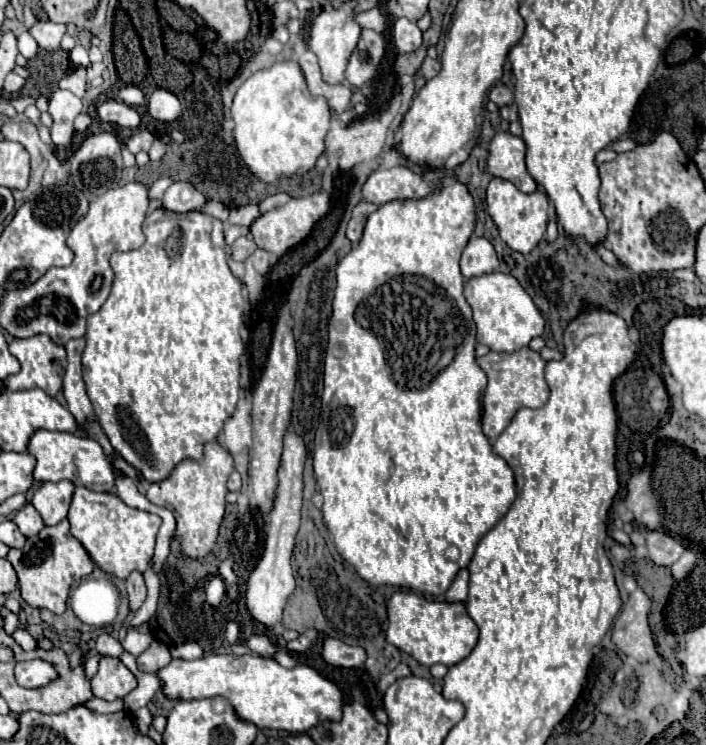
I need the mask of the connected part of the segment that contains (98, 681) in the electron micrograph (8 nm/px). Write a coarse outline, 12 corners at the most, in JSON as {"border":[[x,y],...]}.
{"border":[[119,659],[99,661],[93,695],[123,699],[137,677]]}

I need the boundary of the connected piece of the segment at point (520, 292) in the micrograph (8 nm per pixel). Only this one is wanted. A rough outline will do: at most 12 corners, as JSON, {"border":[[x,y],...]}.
{"border":[[513,275],[465,281],[477,341],[513,353],[545,319]]}

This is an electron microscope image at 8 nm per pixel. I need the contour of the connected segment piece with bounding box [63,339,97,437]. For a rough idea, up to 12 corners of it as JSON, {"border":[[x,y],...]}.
{"border":[[85,339],[65,345],[67,369],[63,395],[77,421],[77,435],[89,437],[87,425],[97,421],[81,379]]}

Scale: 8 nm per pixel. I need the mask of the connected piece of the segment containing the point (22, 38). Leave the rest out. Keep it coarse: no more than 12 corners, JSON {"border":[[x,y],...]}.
{"border":[[29,31],[17,37],[19,53],[25,59],[37,53],[37,43]]}

